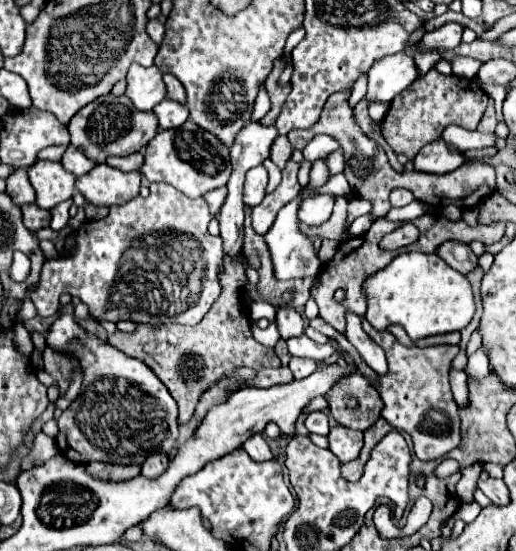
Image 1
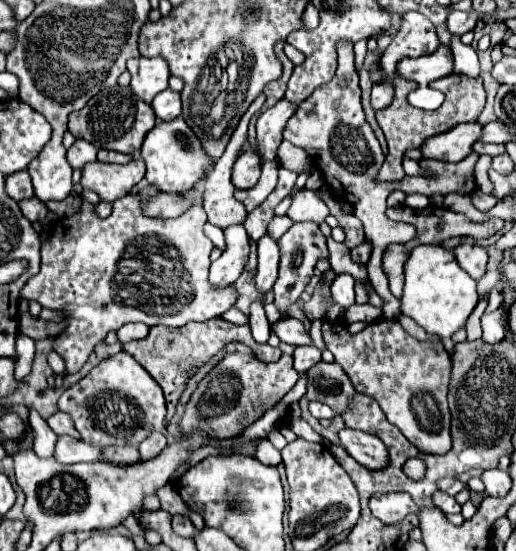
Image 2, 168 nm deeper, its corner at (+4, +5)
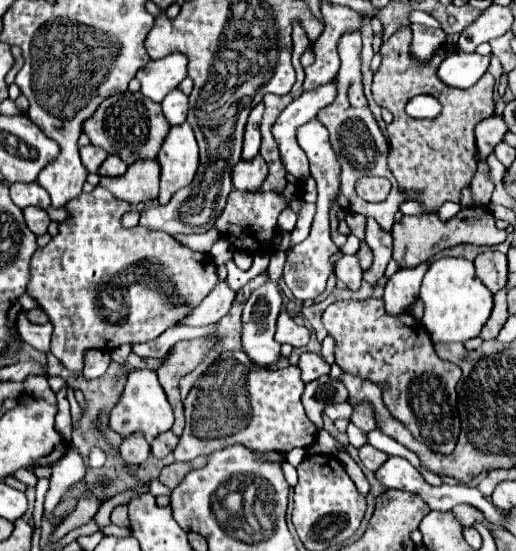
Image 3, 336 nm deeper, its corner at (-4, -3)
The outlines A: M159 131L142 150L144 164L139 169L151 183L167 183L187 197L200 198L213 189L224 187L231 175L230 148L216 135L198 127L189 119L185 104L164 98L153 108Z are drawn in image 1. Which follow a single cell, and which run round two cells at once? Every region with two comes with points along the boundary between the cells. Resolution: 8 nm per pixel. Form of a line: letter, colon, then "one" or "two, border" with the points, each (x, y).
A: two, border (188, 118), (178, 126), (159, 130)

